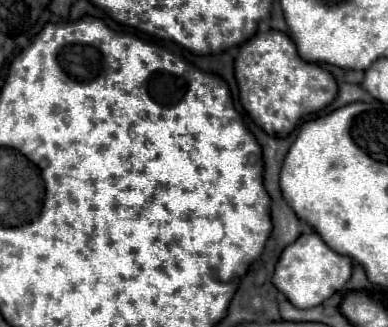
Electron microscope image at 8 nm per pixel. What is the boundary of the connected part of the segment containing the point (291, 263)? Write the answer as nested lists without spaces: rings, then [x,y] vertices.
[[[315,232],[309,234],[301,234],[293,244],[289,244],[281,256],[279,262],[275,266],[273,272],[273,286],[277,290],[281,290],[287,300],[295,306],[295,308],[313,308],[323,304],[327,298],[331,298],[335,292],[339,292],[347,280],[351,278],[351,258],[347,256],[339,256],[335,254]]]

